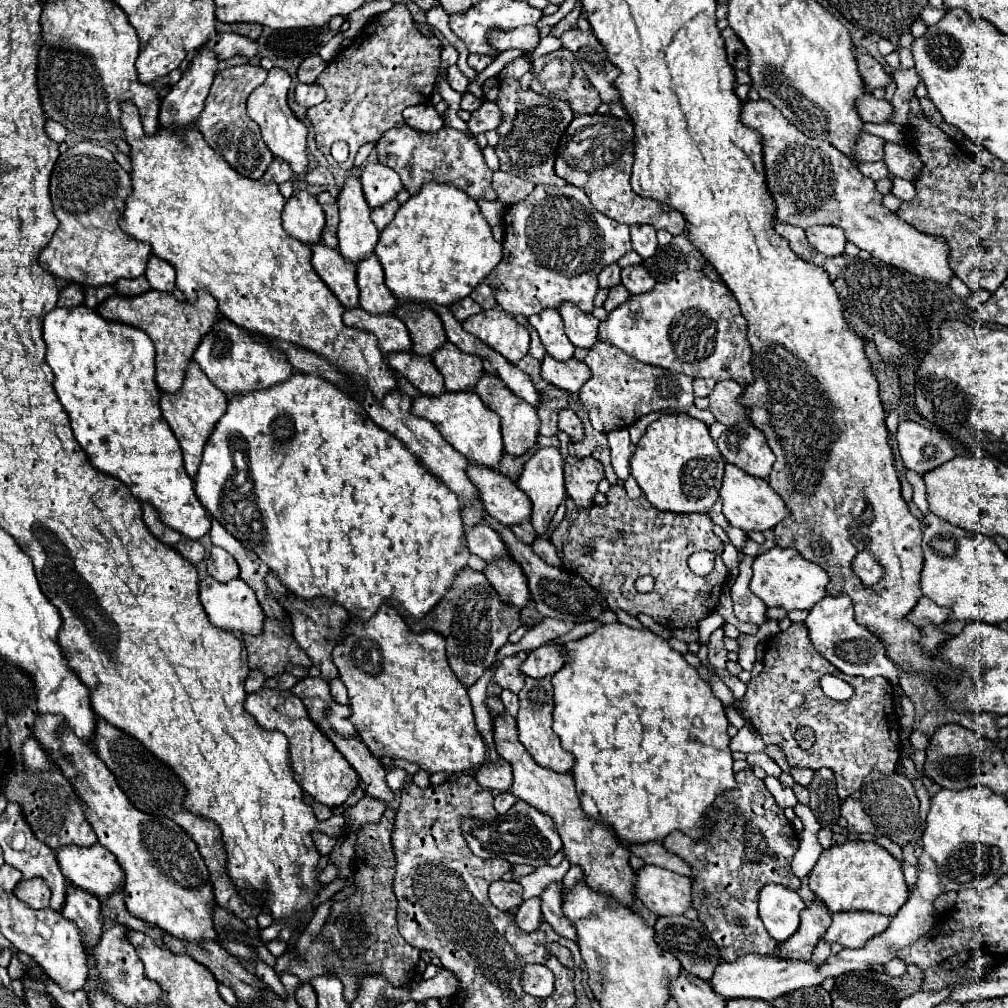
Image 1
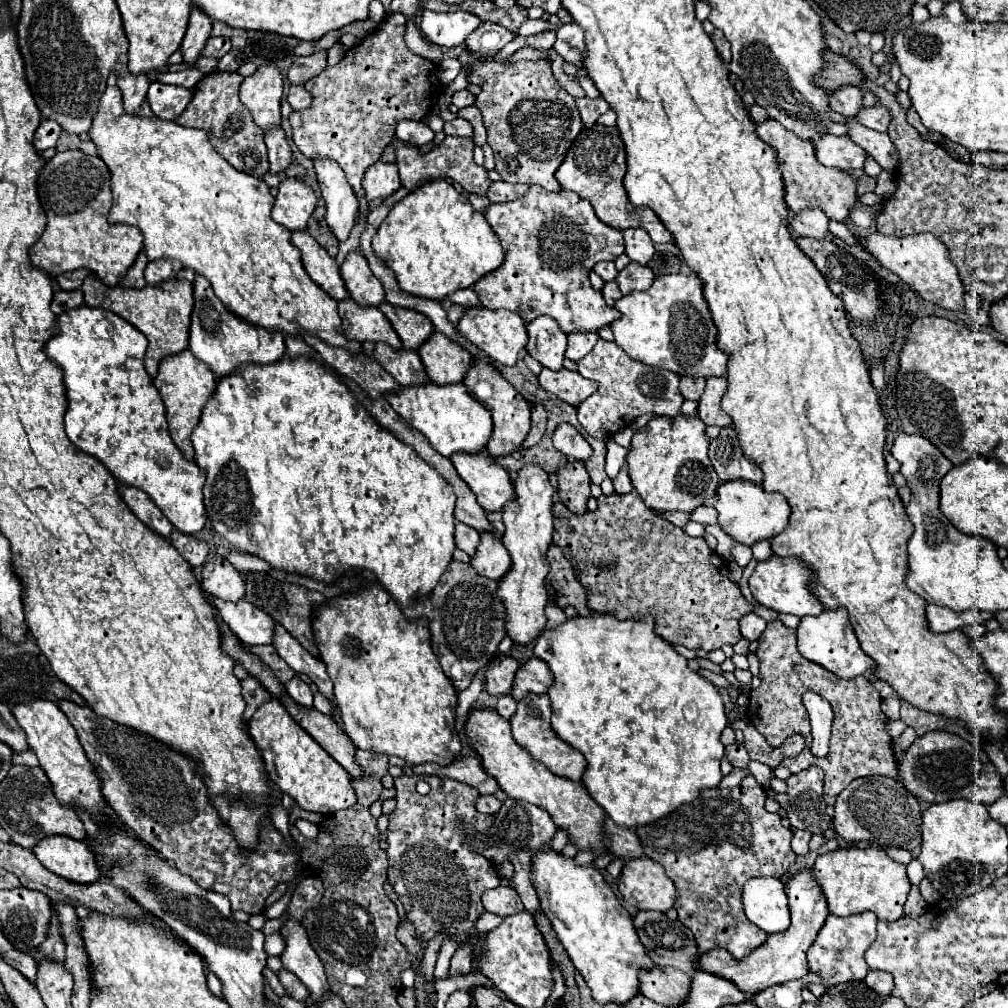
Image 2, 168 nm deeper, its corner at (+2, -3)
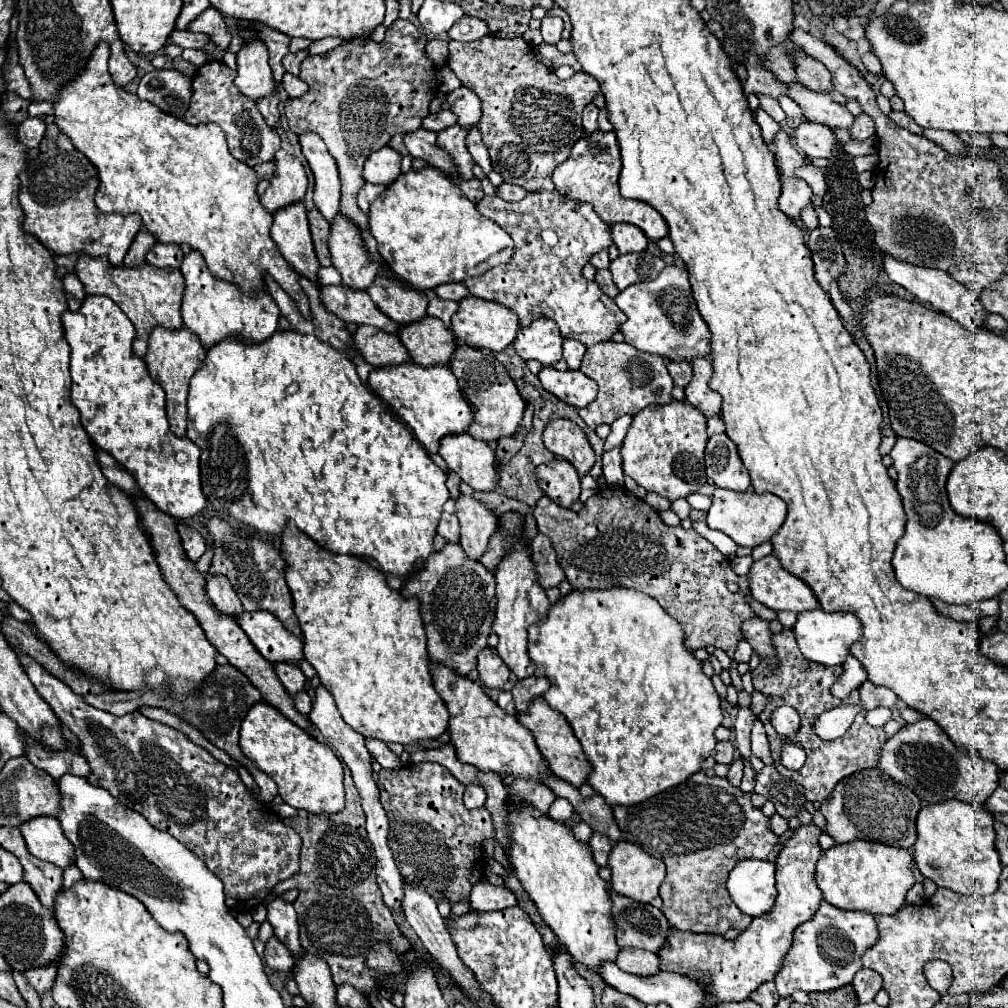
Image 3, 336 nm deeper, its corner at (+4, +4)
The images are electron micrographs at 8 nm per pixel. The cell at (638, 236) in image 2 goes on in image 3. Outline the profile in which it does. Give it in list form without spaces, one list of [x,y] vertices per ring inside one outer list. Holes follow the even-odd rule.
[[[615,224],[611,232],[613,232],[613,242],[621,254],[643,252],[649,244],[647,236],[635,224]]]

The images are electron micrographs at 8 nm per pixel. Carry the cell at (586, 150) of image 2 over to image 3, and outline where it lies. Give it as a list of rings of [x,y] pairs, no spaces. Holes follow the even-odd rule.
[[[597,130],[591,134],[583,134],[575,142],[569,158],[555,168],[553,184],[563,196],[589,202],[597,212],[597,216],[609,226],[617,222],[629,222],[639,226],[645,232],[645,236],[651,240],[665,238],[669,234],[669,228],[663,216],[655,208],[651,208],[647,202],[627,200],[619,194],[619,184],[617,184],[619,172],[621,172],[621,156],[619,156],[619,144],[617,144],[615,132]]]

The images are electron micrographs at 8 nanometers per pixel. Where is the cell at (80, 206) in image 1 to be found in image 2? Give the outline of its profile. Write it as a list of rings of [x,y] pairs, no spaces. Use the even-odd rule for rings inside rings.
[[[77,149],[57,153],[37,175],[37,197],[47,215],[47,225],[41,239],[29,249],[33,265],[51,277],[85,267],[105,285],[119,285],[143,247],[143,233],[137,227],[107,223],[111,209],[111,173],[107,165],[97,155],[87,157]]]

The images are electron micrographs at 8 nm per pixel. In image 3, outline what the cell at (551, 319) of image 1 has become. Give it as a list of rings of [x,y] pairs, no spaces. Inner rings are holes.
[[[537,318],[529,326],[519,328],[513,348],[523,360],[539,360],[543,366],[559,362],[563,336],[551,318]]]

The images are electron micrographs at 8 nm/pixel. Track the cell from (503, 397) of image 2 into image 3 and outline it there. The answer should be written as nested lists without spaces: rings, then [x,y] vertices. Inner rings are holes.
[[[459,346],[453,354],[449,368],[457,376],[465,398],[471,402],[475,410],[475,422],[469,426],[467,432],[473,438],[485,442],[493,442],[503,436],[513,436],[523,418],[523,410],[527,402],[521,398],[515,382],[509,378],[505,366],[495,358],[495,354],[481,348]]]

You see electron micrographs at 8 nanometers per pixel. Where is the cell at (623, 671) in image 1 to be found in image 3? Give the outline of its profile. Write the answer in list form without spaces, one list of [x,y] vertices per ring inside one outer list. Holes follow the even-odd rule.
[[[611,588],[611,590],[579,590],[571,592],[565,598],[561,598],[555,606],[551,606],[549,616],[543,624],[529,628],[529,658],[535,664],[535,676],[545,676],[551,682],[551,688],[545,692],[547,704],[561,712],[569,726],[573,728],[577,740],[583,746],[583,752],[591,764],[591,772],[587,776],[587,782],[599,792],[609,806],[635,806],[639,802],[649,800],[651,796],[661,794],[663,790],[669,790],[687,778],[691,778],[695,772],[701,770],[701,764],[705,758],[709,758],[715,750],[717,738],[715,730],[723,720],[721,708],[719,708],[719,694],[713,688],[711,678],[707,678],[701,670],[701,662],[693,658],[693,654],[683,646],[683,626],[675,622],[651,596],[643,592],[635,592],[629,588]]]

